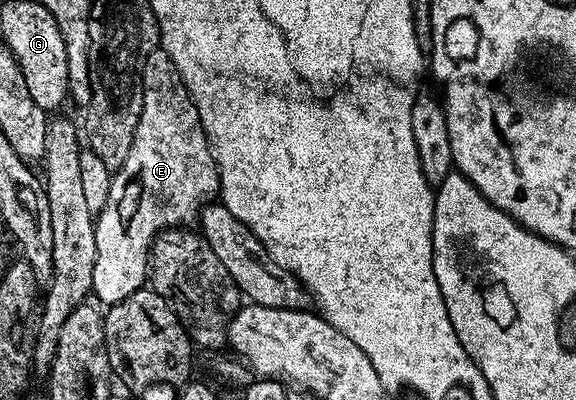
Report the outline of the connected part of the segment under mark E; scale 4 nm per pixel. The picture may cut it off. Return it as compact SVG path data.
M153 50L144 60L144 101L130 154L126 154L126 162L113 171L110 198L106 198L106 206L95 217L97 258L94 259L91 295L97 296L101 305L111 306L145 287L150 276L152 243L157 236L169 228L191 225L188 223L199 217L205 204L217 199L219 191L216 159L208 146L198 110L167 52Z

